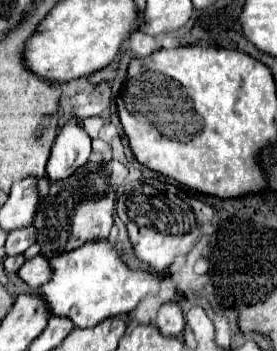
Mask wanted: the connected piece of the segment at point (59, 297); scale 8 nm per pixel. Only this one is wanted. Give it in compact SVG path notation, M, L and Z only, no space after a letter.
M108 240L88 242L72 252L64 252L50 260L52 276L36 292L46 300L50 316L66 316L76 328L92 328L106 318L126 316L144 296L156 296L164 276L130 270L116 246Z

